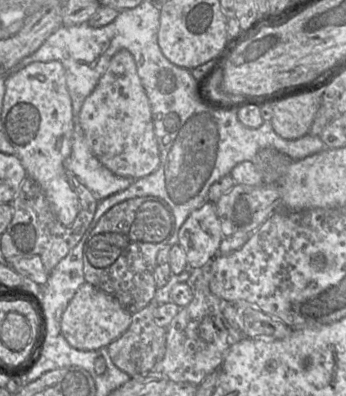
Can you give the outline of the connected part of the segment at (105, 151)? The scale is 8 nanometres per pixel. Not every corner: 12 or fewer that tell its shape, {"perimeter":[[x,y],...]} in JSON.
{"perimeter":[[119,50],[79,125],[117,176],[154,172],[160,152],[134,57]]}

